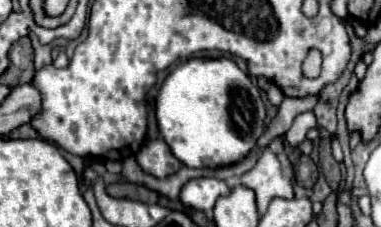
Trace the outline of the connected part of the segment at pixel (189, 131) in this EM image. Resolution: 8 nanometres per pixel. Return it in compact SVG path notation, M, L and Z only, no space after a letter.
M191 58L179 64L165 78L155 102L161 136L173 156L189 168L237 164L247 158L265 130L265 104L259 88L229 58Z

